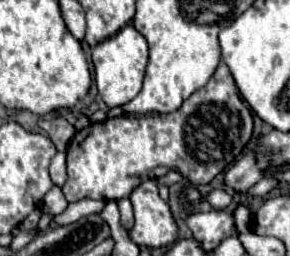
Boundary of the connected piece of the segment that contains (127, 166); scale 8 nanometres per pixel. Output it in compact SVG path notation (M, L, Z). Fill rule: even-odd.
M222 62L216 68L214 76L208 80L208 84L196 90L190 98L186 98L176 112L150 114L146 118L130 118L130 116L106 118L76 132L76 136L68 146L68 180L62 192L68 202L78 202L82 198L94 200L128 198L134 188L150 180L152 170L156 170L158 166L180 172L194 186L204 186L242 154L250 138L252 138L252 114L244 104L244 100L240 98L240 92L228 66Z

